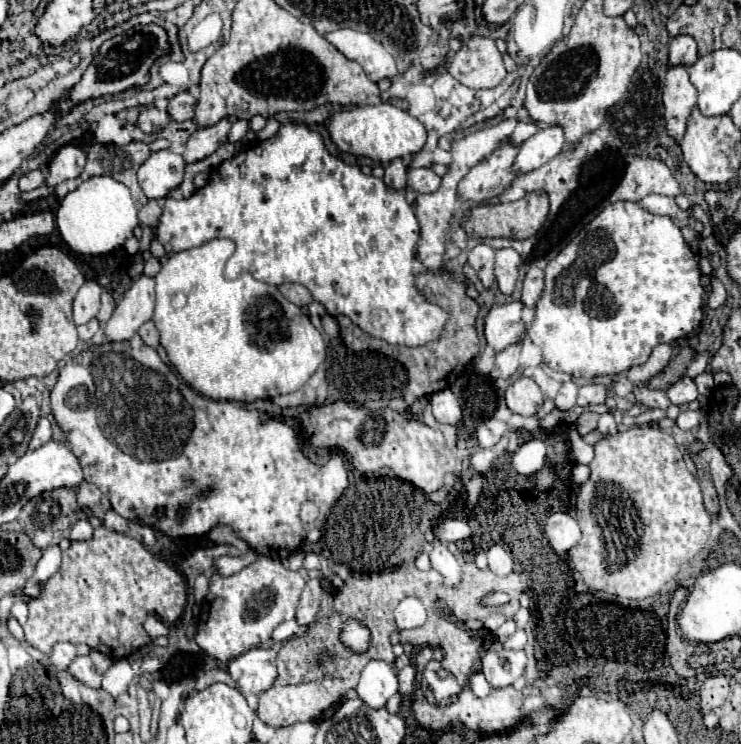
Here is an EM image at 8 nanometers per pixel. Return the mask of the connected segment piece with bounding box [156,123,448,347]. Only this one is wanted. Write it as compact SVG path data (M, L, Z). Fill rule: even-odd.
M288 123L288 125L282 125L280 131L266 139L266 141L260 141L256 143L254 147L246 149L246 151L240 151L236 157L232 159L226 159L220 167L214 169L212 173L212 185L208 181L206 187L198 189L190 199L172 199L168 197L166 203L164 203L164 211L162 211L162 217L160 217L160 223L158 223L158 231L156 231L156 239L164 245L164 249L168 253L178 253L178 251L186 251L186 249L192 249L192 247L198 247L198 243L204 243L204 241L210 241L214 237L228 237L236 243L236 253L230 257L230 265L226 265L226 277L228 279L234 279L238 277L242 271L250 271L256 279L264 281L264 283L270 283L270 285L282 285L282 283L300 283L304 287L310 289L314 301L322 303L326 307L326 311L332 315L332 317L338 317L338 315L346 315L350 317L358 327L362 327L366 333L374 335L374 337L380 337L392 345L406 345L406 347L418 347L418 345L424 345L424 343L430 343L434 339L438 339L442 335L442 329L444 329L444 323L448 321L448 311L438 307L438 305L432 305L424 299L424 295L414 287L414 275L412 275L412 261L414 261L414 243L418 243L420 239L420 225L418 225L418 219L412 211L412 207L406 203L406 197L404 197L404 191L394 191L394 189L388 189L384 185L382 179L376 179L376 177L368 177L364 175L358 166L346 165L344 161L340 161L338 157L330 155L326 145L322 143L322 137L320 133L308 129L306 125L302 123Z

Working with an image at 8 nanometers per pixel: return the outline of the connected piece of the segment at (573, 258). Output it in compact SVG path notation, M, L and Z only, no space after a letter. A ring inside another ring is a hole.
M616 201L610 207L606 207L600 215L596 215L574 239L572 243L568 243L546 267L546 289L544 295L536 307L536 315L534 321L528 329L528 337L532 339L534 345L538 345L542 349L544 355L544 363L548 367L552 367L554 371L562 371L568 373L572 377L584 377L584 379L592 379L592 377L600 377L600 375L616 375L616 373L624 373L634 365L642 365L646 363L646 359L650 357L650 351L660 345L660 343L672 343L680 337L690 335L702 321L702 311L704 307L704 289L700 285L700 267L696 263L694 253L690 251L690 247L684 243L684 237L680 233L680 229L672 223L670 217L660 217L660 215L652 215L648 211L644 211L638 203L632 201Z

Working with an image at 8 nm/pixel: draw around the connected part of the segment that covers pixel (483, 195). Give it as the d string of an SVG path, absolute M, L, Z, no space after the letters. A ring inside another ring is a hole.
M506 143L504 147L496 149L490 157L474 165L468 175L458 183L458 195L464 201L490 201L498 197L506 187L510 187L514 173L510 171L514 159L518 155L518 147Z

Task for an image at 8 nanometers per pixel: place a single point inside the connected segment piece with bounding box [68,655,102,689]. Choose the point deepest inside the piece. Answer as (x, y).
(81, 668)

